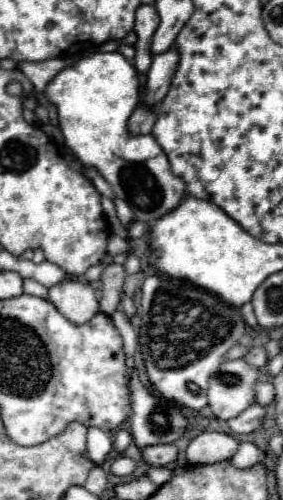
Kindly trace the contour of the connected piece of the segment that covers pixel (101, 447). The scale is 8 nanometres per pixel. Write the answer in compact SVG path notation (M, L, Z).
M89 427L89 433L87 433L87 457L91 461L95 461L97 465L101 465L107 459L111 449L113 449L111 437L105 431L97 429L97 427Z

